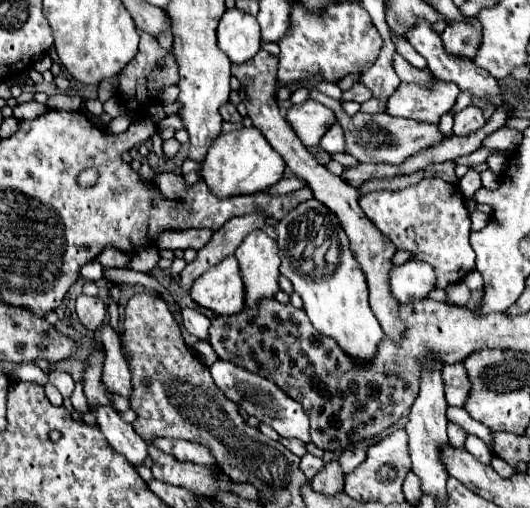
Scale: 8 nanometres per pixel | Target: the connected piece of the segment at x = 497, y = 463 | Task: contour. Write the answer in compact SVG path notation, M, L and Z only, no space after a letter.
M494 457L490 465L492 465L492 469L494 469L500 477L504 477L504 479L508 479L508 477L512 477L512 475L514 475L514 469L512 469L506 461L502 461L500 457Z

